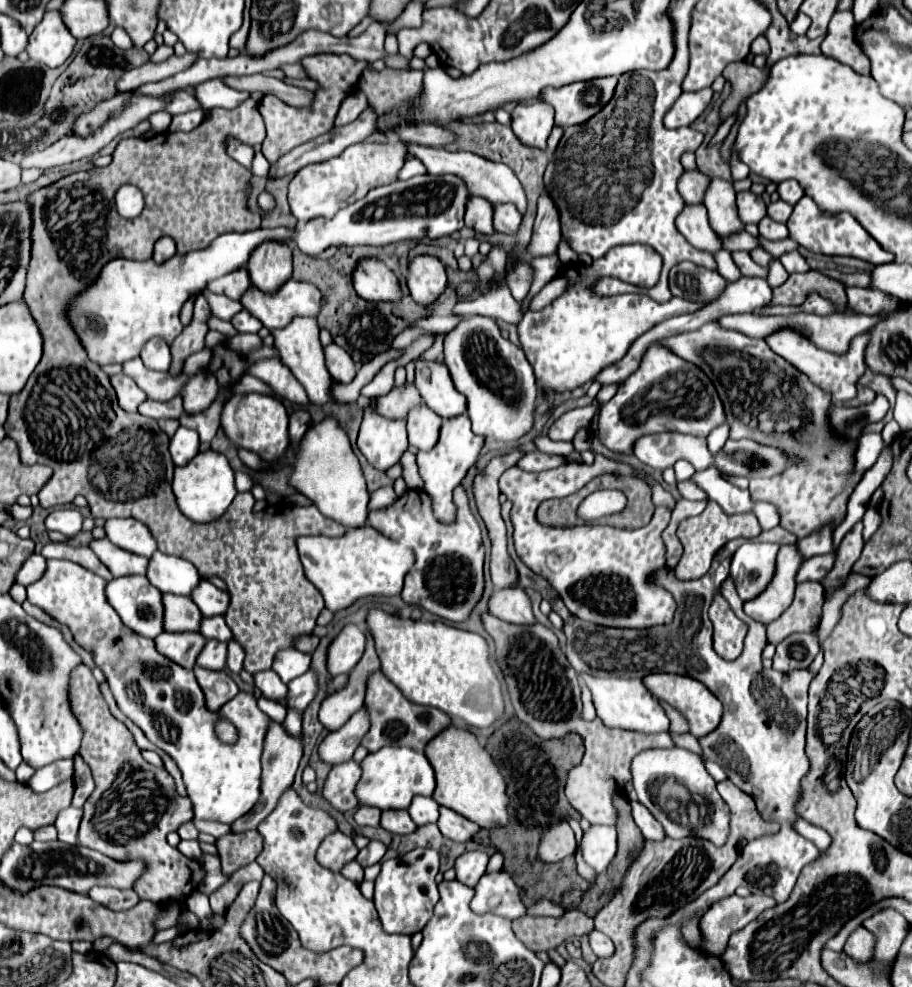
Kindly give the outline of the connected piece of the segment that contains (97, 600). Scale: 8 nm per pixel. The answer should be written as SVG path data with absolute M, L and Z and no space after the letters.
M48 560L44 576L28 586L28 602L70 628L74 640L94 656L96 666L104 672L122 714L126 714L154 746L176 760L194 806L194 818L232 824L260 798L260 756L270 718L256 706L254 694L238 692L220 710L220 716L238 728L238 742L234 746L222 744L214 734L216 716L208 712L192 670L158 654L154 640L124 626L116 610L106 602L104 586L104 578L74 562Z

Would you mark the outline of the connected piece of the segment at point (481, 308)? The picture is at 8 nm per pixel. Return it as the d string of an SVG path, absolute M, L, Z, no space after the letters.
M504 284L498 290L482 294L480 298L458 302L452 308L452 314L456 314L456 316L482 314L482 316L492 316L492 318L508 322L508 324L518 324L522 318L522 306L512 298L508 284Z

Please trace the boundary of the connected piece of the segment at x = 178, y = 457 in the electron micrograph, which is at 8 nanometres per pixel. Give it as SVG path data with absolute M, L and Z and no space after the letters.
M180 426L176 434L170 438L170 454L176 466L188 464L198 454L198 434Z

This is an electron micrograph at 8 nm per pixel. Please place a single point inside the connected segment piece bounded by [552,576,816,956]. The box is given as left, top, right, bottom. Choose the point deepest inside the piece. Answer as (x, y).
(760, 742)

